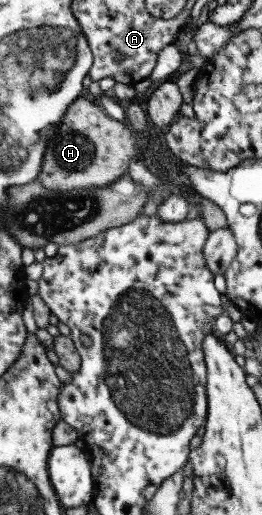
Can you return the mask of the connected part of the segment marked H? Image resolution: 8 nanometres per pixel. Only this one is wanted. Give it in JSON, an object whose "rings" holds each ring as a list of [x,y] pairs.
{"rings":[[[89,95],[73,100],[61,116],[57,132],[44,147],[34,180],[54,192],[106,186],[127,172],[129,160],[139,157],[136,134],[124,121],[110,118]]]}

